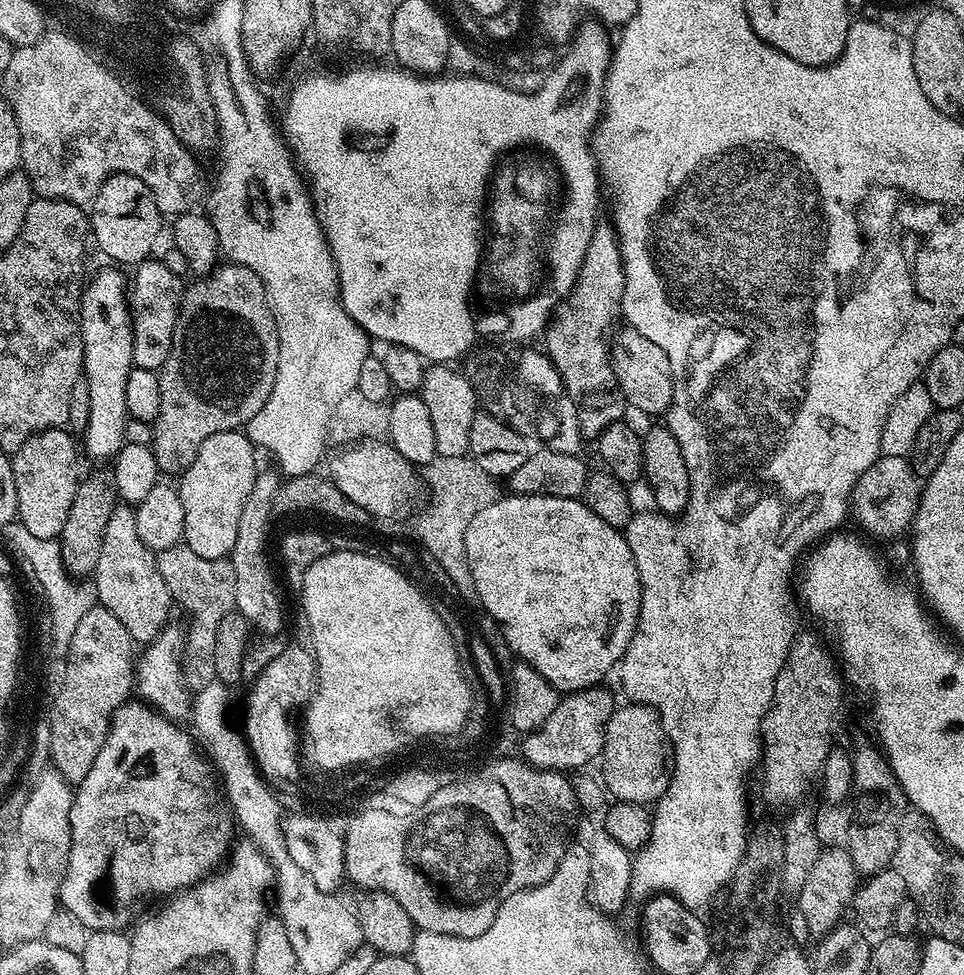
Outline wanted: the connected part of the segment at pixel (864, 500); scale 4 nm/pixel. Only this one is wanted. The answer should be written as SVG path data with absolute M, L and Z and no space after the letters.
M881 455L872 463L870 470L866 470L862 478L858 478L850 497L851 519L856 519L861 524L859 527L873 541L892 540L903 532L905 535L916 516L921 491L922 480L912 469L911 459Z

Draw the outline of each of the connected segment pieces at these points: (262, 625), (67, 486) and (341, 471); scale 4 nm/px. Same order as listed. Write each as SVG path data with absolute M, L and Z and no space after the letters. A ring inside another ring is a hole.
M260 470L256 473L254 486L246 503L242 505L242 515L238 518L238 538L234 538L230 557L234 566L235 611L240 612L251 627L265 637L277 635L284 624L280 592L276 589L276 576L272 573L272 564L268 561L267 550L264 549L268 544L268 523L274 520L274 494L278 494L282 483L281 477L275 471L272 472Z
M47 428L45 432L34 434L17 452L11 453L16 515L18 522L26 526L34 538L55 540L62 534L62 526L66 526L66 517L70 515L70 506L74 506L74 494L78 494L82 479L80 456L77 437L64 428Z
M383 439L358 440L343 445L337 452L340 453L332 460L331 482L346 494L346 498L350 498L350 502L362 506L369 517L392 520L411 506L416 496L417 469L409 460L402 458L391 443Z

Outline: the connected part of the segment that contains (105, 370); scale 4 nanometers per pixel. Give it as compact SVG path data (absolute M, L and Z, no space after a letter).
M108 267L112 268L102 269L93 280L91 277L80 293L80 333L84 343L82 376L90 390L90 418L82 433L82 448L87 455L89 452L94 459L105 462L111 461L125 444L124 431L130 419L126 410L126 378L130 378L134 367L129 285L119 267Z

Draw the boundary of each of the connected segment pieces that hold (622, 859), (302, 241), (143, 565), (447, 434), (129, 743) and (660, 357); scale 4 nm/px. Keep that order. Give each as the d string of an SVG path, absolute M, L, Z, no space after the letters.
M582 774L575 779L573 788L576 794L576 803L580 817L574 825L572 842L574 848L586 854L586 866L588 868L586 895L592 906L603 915L614 914L621 910L629 899L632 882L631 853L621 846L605 830L607 812L609 810L608 796L603 785L588 776Z
M208 52L208 59L204 61L204 68L208 73L209 96L216 111L216 127L219 129L218 153L220 152L220 174L216 178L216 185L213 186L212 193L208 196L206 215L211 220L214 230L218 234L221 253L231 263L246 266L254 274L258 274L260 284L266 290L268 305L274 314L274 322L278 326L278 350L280 351L278 354L278 374L276 375L275 382L267 389L262 410L257 416L250 418L250 422L246 426L246 435L256 445L257 449L264 451L265 448L276 459L277 466L275 465L275 467L285 477L306 476L315 473L319 469L316 467L319 466L320 459L324 456L324 444L327 445L329 443L327 427L332 417L334 406L338 406L341 396L357 391L359 384L356 383L359 382L360 375L364 372L364 363L368 360L370 337L368 333L357 326L354 318L350 318L350 314L346 314L346 310L340 304L338 270L336 269L332 252L328 249L328 241L324 238L324 230L320 227L320 220L316 217L316 210L312 203L312 193L293 157L287 140L282 135L281 129L277 125L276 128L272 125L272 116L268 113L268 104L264 101L263 94L260 93L259 83L253 79L251 82L232 82L232 84L226 84L224 76L220 72L220 64L218 64L218 60L216 60L216 56L212 52Z
M120 502L114 514L110 514L106 538L102 538L102 554L98 554L95 580L94 596L99 607L108 608L110 614L126 626L130 638L137 645L147 646L169 623L168 611L174 608L172 591L158 570L156 553L148 549L142 538L138 538L135 507Z
M432 362L425 367L424 377L418 394L426 402L430 422L434 422L434 442L437 457L458 458L468 455L470 446L470 422L474 422L478 411L478 399L475 387L467 375L456 366L444 362Z
M147 703L123 704L113 715L112 725L106 734L106 742L102 742L102 750L98 750L98 758L94 758L94 766L90 766L90 774L86 774L86 778L82 778L82 782L75 785L69 816L69 862L61 882L59 903L66 910L70 910L70 914L74 914L81 922L86 922L89 930L101 932L102 930L127 929L133 923L132 907L135 904L140 904L151 896L168 898L175 893L183 892L185 888L193 888L195 884L199 884L201 880L217 871L222 861L229 855L230 845L234 840L234 835L232 836L234 817L222 795L222 784L218 779L218 772L212 760L203 751L200 753L196 749L196 744L192 741L193 733L183 732L176 724L179 723L175 719L157 712Z
M624 326L611 337L610 355L625 405L648 416L663 417L672 407L672 371L662 346L650 342L650 338L642 338L638 330Z

